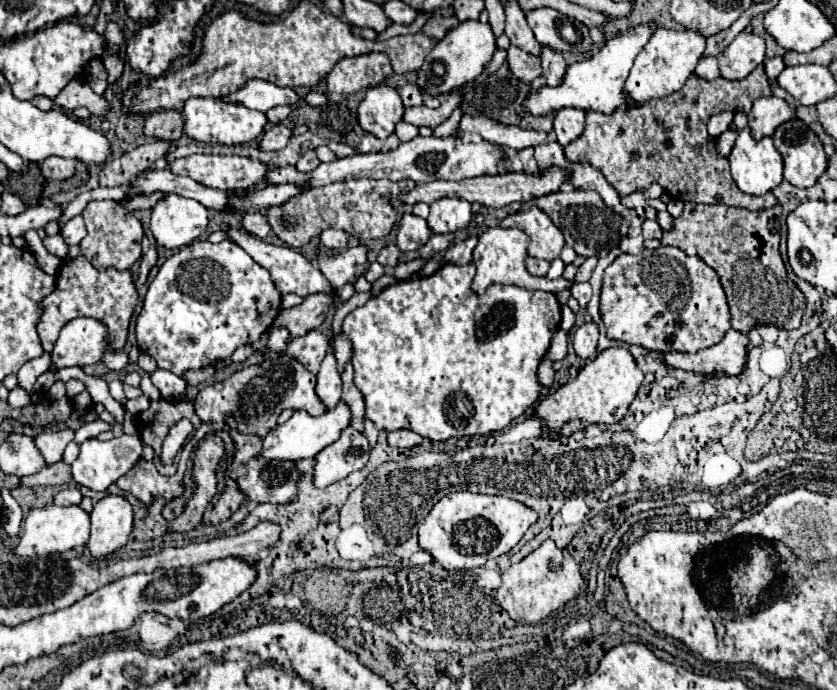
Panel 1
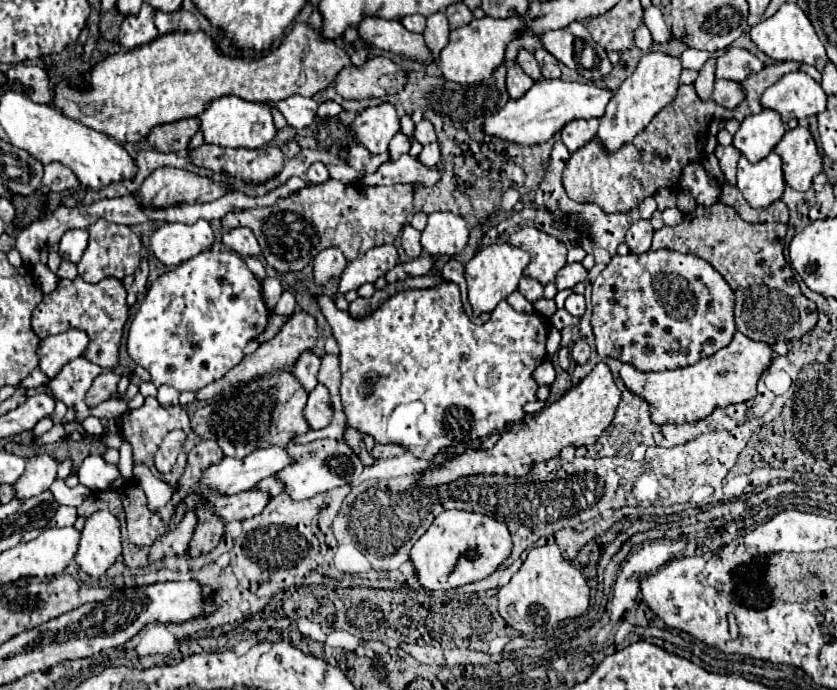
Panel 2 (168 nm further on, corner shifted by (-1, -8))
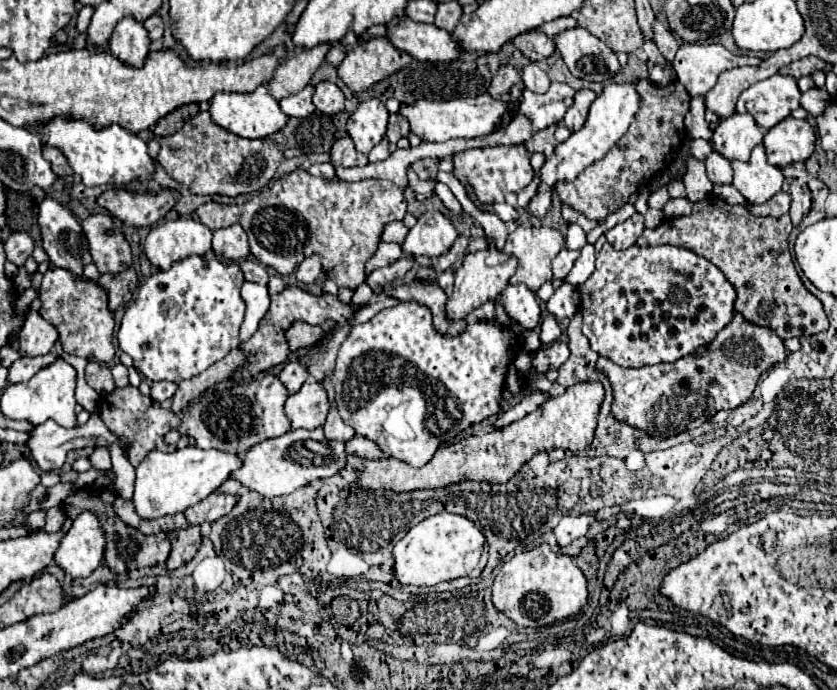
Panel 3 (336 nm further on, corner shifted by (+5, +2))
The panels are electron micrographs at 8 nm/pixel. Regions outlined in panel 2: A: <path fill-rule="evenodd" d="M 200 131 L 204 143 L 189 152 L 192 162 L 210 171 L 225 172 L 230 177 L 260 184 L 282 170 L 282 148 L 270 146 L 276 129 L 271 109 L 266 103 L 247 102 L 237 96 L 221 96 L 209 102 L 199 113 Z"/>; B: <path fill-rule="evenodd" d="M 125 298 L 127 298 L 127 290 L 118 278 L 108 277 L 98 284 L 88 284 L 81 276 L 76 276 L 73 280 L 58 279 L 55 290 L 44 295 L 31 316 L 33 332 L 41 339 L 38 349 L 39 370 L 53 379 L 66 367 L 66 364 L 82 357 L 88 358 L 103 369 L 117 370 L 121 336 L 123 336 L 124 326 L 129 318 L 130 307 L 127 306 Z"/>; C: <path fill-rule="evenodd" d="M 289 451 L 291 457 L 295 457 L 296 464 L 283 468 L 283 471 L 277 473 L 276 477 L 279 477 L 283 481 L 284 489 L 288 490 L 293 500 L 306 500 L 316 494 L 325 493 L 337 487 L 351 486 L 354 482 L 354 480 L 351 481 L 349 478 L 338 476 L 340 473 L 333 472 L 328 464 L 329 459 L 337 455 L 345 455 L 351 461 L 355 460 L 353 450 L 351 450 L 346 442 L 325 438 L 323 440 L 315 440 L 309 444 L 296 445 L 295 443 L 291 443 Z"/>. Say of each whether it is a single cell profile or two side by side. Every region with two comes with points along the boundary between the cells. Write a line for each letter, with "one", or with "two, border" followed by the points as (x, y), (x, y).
A: two, border (204, 143), (222, 147), (245, 147), (248, 149), (268, 145)
B: two, border (41, 340), (70, 327), (81, 329), (88, 337), (84, 357)
C: one

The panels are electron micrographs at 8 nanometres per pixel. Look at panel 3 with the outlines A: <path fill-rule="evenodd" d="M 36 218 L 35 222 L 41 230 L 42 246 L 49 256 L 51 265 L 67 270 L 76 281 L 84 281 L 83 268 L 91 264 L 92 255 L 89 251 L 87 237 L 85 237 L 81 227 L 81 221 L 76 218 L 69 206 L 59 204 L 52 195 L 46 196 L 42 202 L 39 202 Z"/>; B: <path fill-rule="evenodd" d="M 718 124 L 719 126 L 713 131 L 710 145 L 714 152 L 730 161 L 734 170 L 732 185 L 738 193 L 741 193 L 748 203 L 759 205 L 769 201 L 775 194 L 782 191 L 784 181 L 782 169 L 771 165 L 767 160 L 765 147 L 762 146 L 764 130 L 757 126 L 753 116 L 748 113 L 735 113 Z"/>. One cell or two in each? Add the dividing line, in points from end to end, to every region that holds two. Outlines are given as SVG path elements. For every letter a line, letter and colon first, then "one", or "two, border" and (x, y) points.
A: one
B: two, border (761, 145), (758, 144), (745, 160), (732, 159), (730, 161)

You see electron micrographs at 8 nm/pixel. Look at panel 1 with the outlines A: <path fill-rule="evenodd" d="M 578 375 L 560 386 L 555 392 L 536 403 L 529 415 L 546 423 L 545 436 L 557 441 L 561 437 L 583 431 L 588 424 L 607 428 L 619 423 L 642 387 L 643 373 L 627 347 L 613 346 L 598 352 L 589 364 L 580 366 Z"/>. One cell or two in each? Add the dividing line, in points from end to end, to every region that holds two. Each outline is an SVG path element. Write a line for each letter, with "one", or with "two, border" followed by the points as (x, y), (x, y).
A: one

